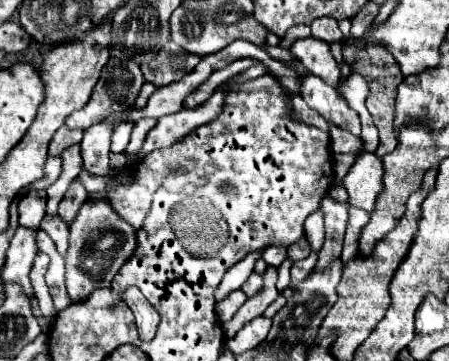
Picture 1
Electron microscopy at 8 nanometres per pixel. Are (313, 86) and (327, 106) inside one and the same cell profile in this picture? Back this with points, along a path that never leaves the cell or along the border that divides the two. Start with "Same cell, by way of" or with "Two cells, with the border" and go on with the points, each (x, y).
Same cell, by way of (319, 96)

